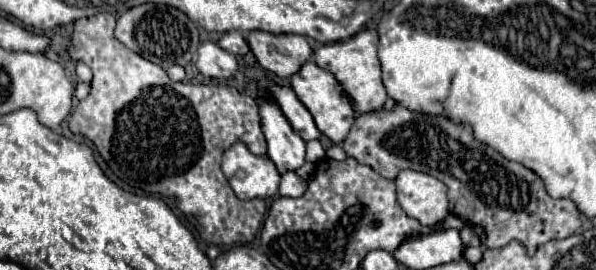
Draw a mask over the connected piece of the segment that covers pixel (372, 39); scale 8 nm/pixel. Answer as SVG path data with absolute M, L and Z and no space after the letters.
M362 29L352 39L344 41L344 43L322 45L314 53L314 63L320 65L322 69L334 73L334 77L344 85L344 91L352 99L354 109L358 113L370 113L370 111L382 109L384 101L388 97L386 87L380 77L380 61L376 57L376 47L378 47L378 31L376 29Z

